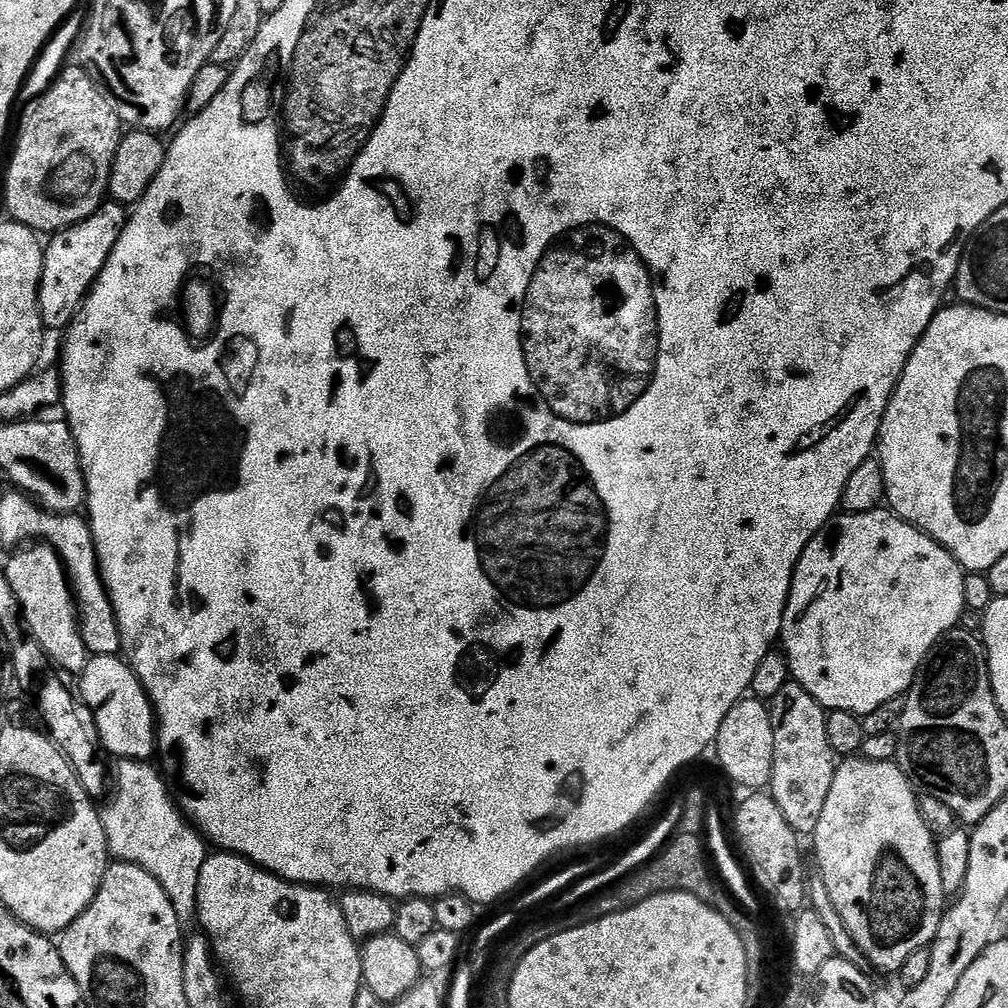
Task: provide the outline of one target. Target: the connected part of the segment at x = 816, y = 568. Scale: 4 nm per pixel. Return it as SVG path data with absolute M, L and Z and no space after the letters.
M881 506L869 512L837 515L829 520L828 525L806 546L792 579L792 589L788 595L788 605L784 611L784 621L780 631L782 651L788 657L791 679L802 685L825 710L852 712L859 718L866 718L871 712L886 707L891 700L899 701L920 675L926 661L931 657L933 648L940 643L940 639L959 625L960 615L966 607L965 577L965 569L961 568L960 563L948 553L947 548L943 548L937 540L927 536L913 524L907 524L901 516L887 507Z

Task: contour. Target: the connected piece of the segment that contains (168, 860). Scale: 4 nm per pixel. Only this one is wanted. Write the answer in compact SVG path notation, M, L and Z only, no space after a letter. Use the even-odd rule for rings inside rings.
M142 760L115 761L112 801L100 808L108 855L113 861L142 866L166 890L181 925L196 920L198 874L210 854L205 837L190 823L179 803L172 801L164 780ZM116 788L116 793L115 792Z

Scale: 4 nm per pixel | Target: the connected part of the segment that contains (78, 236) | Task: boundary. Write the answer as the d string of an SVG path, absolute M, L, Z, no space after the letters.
M105 202L90 218L86 218L86 222L78 222L66 230L55 233L49 239L52 241L44 244L38 310L49 333L63 333L76 319L80 307L84 305L84 299L88 297L94 282L102 274L128 217L125 205Z

